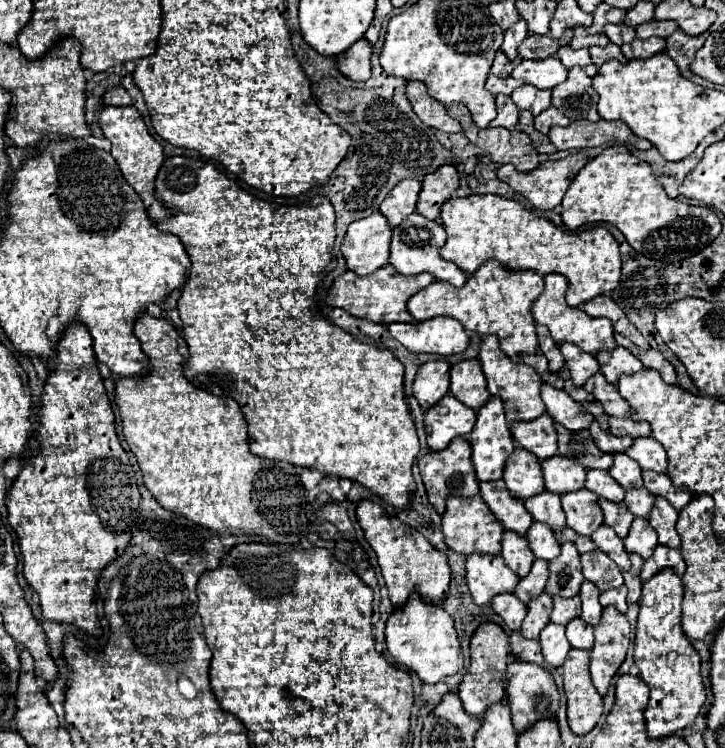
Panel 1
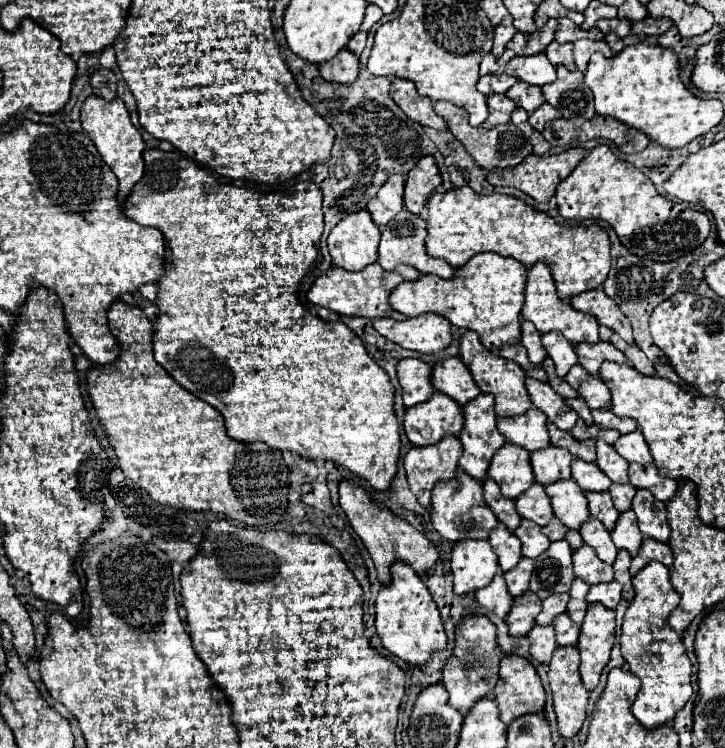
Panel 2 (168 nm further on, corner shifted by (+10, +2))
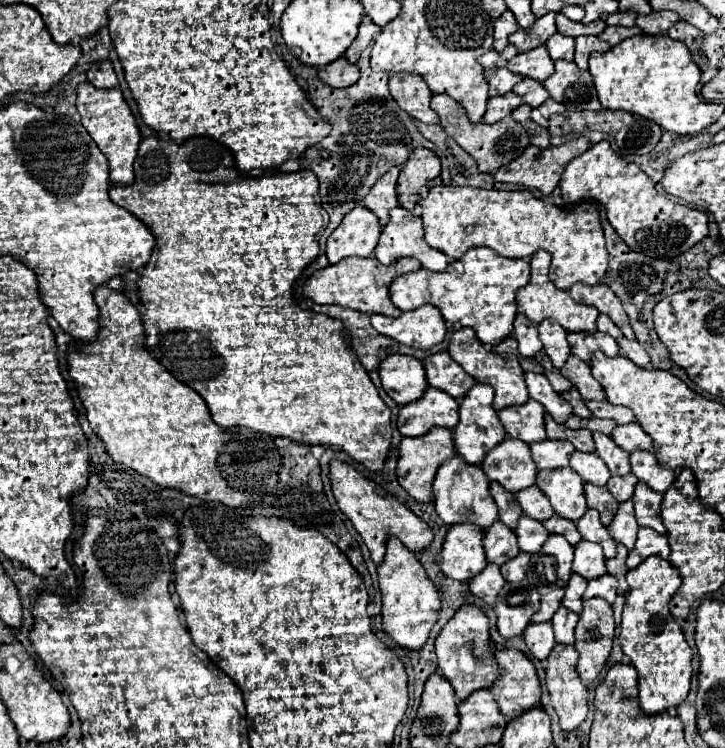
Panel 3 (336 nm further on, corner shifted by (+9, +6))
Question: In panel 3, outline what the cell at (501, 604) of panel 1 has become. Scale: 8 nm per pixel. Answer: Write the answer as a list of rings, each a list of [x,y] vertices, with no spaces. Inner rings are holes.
[[[489,564],[481,574],[477,574],[477,578],[473,578],[469,582],[471,594],[483,598],[489,606],[495,606],[497,594],[503,586],[505,586],[505,578],[501,576],[499,566],[495,566],[495,564]]]

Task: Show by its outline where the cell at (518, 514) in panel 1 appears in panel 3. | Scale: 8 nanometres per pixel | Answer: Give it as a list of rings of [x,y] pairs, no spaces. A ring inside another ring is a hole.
[[[491,482],[491,496],[499,508],[499,520],[509,526],[511,530],[517,528],[517,520],[521,518],[521,506],[517,502],[517,498],[507,492],[505,488],[501,488],[497,482]]]

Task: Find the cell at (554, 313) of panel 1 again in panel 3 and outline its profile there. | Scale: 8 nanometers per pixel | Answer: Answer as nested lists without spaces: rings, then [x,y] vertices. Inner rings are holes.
[[[539,250],[531,256],[531,280],[525,288],[521,288],[517,292],[517,304],[521,306],[521,312],[525,312],[533,324],[539,324],[543,322],[545,318],[549,320],[555,320],[559,322],[567,332],[585,332],[585,334],[593,334],[597,332],[595,328],[595,320],[599,316],[597,308],[593,306],[583,306],[583,304],[577,304],[567,290],[559,290],[553,286],[553,282],[549,280],[547,276],[547,270],[549,270],[549,254],[545,254],[545,250]]]

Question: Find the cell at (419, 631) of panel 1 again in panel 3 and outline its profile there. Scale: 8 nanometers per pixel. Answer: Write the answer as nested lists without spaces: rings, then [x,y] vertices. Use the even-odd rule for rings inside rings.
[[[397,538],[387,540],[387,554],[377,566],[379,590],[383,596],[383,630],[405,650],[421,650],[429,638],[431,628],[441,614],[441,600],[435,584],[425,574],[415,552],[409,552]]]

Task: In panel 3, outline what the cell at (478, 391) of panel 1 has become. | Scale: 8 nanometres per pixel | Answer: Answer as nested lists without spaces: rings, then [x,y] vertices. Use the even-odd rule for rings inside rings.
[[[437,352],[423,360],[427,382],[433,388],[441,388],[453,398],[463,398],[469,388],[475,386],[475,380],[449,356],[449,352]]]

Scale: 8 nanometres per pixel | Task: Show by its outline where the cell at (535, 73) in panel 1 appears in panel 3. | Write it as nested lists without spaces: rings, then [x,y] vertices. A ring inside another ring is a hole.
[[[539,46],[535,50],[513,56],[513,60],[507,62],[507,68],[515,74],[545,82],[553,74],[553,60],[549,58],[549,52],[545,50],[545,46]]]

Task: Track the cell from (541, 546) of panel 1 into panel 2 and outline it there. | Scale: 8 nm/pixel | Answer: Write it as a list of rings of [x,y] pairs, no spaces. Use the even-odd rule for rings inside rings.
[[[522,520],[514,534],[522,540],[522,554],[528,558],[538,558],[550,546],[550,540],[542,534],[542,528],[532,520]]]

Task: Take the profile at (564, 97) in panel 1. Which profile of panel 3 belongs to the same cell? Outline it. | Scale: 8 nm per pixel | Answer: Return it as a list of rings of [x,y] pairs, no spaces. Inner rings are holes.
[[[557,60],[555,74],[543,82],[551,98],[567,110],[601,110],[593,78],[589,70],[581,70],[575,62]]]

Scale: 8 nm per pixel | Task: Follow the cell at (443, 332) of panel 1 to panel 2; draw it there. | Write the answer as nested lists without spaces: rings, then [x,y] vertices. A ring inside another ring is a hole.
[[[434,312],[406,318],[402,322],[392,318],[380,318],[374,320],[372,326],[390,342],[422,354],[440,352],[452,342],[450,322]]]

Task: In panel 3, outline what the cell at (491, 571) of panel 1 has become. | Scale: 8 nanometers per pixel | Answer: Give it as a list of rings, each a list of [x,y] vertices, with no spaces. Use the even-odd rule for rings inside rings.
[[[473,524],[451,526],[437,564],[447,578],[469,582],[487,566],[483,530],[479,526],[475,528]]]

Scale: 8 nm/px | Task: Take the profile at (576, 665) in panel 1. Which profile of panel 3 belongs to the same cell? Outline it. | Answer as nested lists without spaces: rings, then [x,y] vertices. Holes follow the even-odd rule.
[[[555,644],[549,658],[547,658],[547,690],[551,694],[551,706],[555,708],[557,716],[559,716],[559,724],[563,730],[571,732],[575,728],[579,728],[583,724],[583,720],[587,718],[587,686],[581,682],[575,664],[579,660],[579,654],[575,650],[575,646],[567,646],[567,644]]]

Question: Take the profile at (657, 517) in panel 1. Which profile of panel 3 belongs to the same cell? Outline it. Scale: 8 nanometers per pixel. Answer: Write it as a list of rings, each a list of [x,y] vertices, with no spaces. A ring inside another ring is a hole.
[[[639,482],[635,486],[633,504],[635,504],[635,516],[637,516],[639,526],[665,534],[667,530],[661,522],[661,500],[663,500],[663,496],[659,492],[651,490],[645,482]]]

